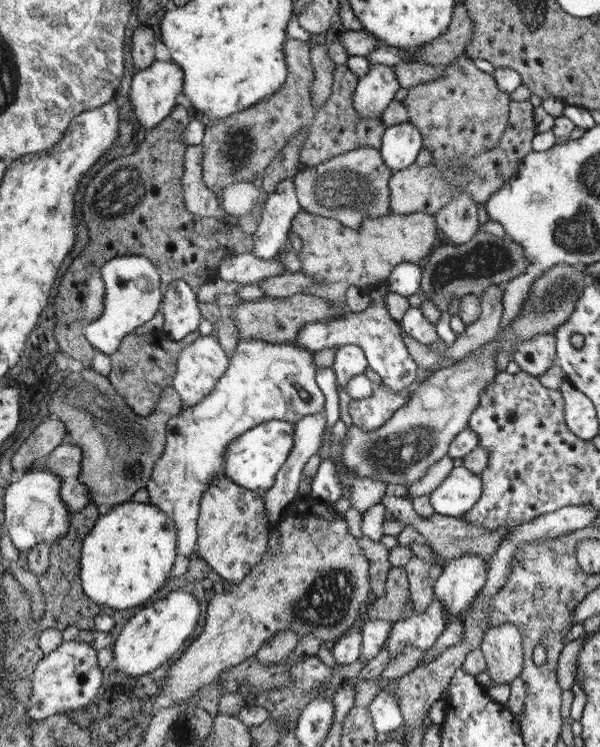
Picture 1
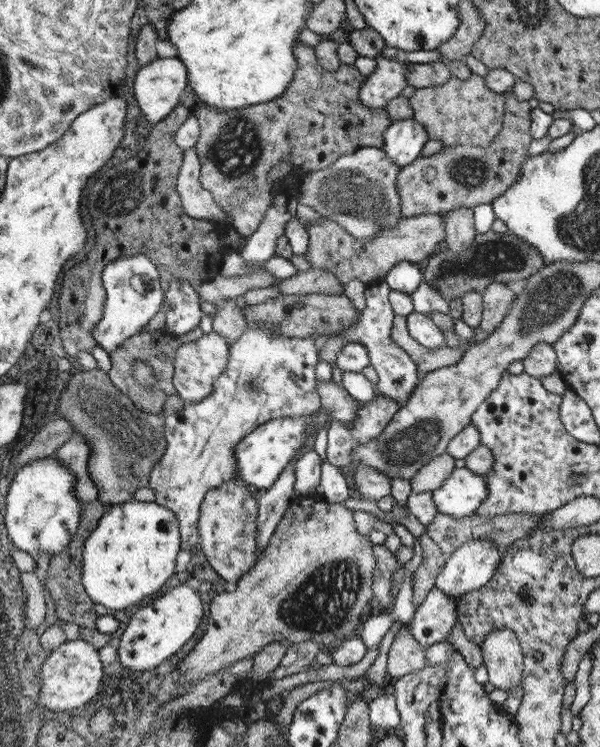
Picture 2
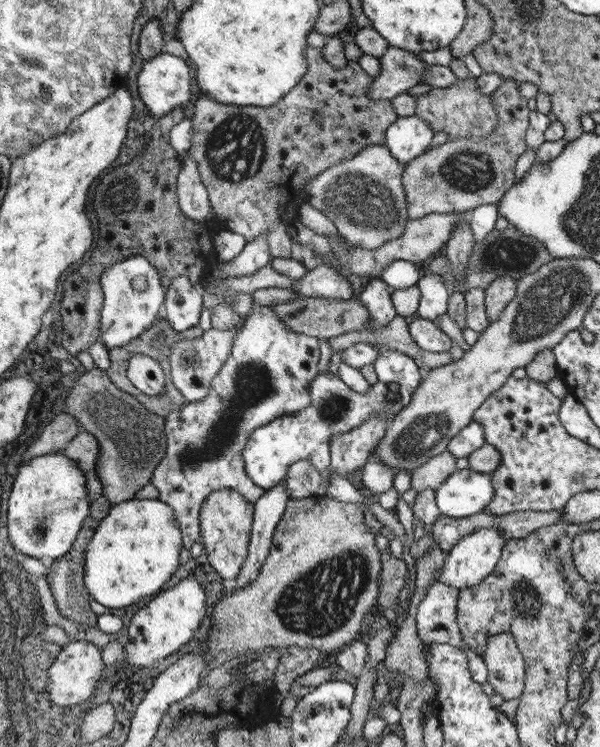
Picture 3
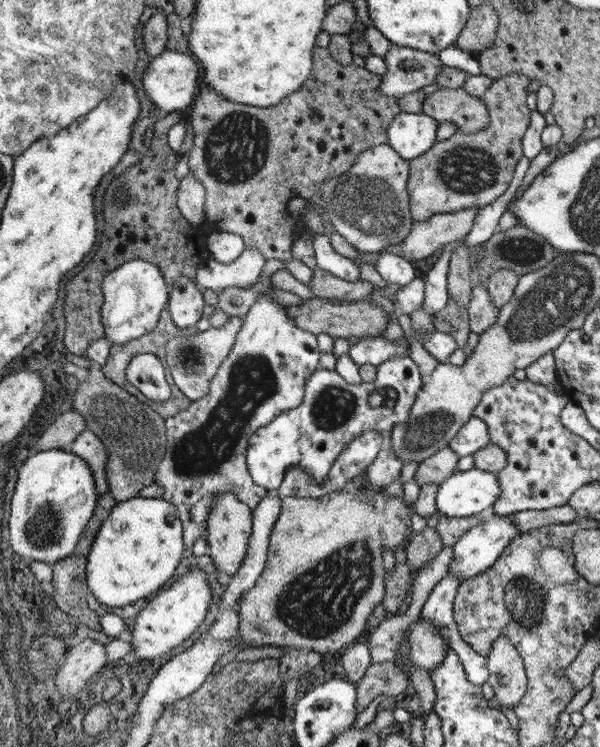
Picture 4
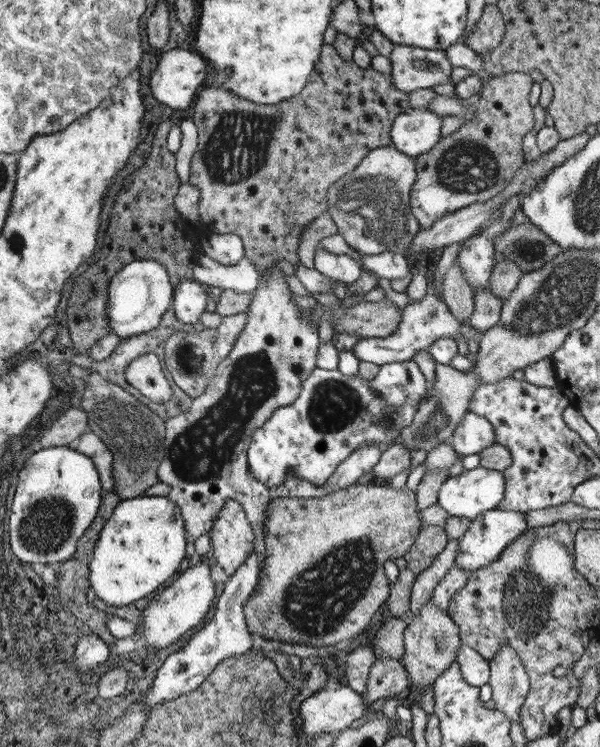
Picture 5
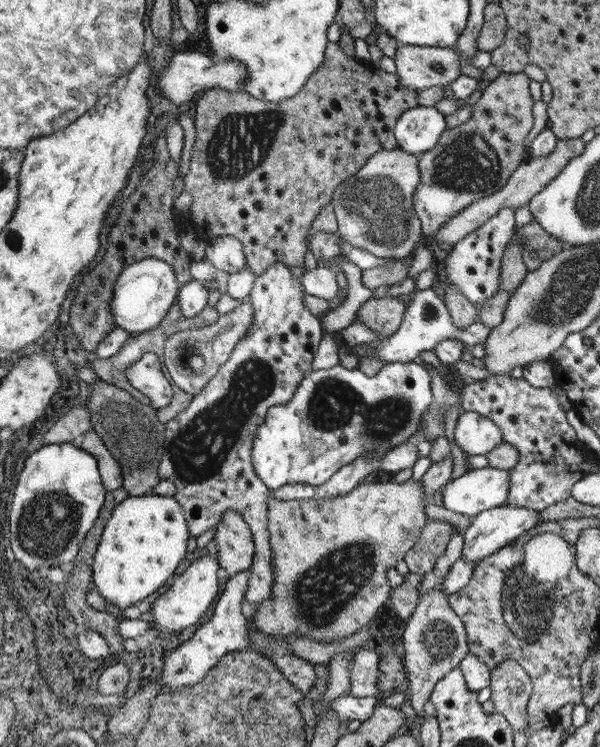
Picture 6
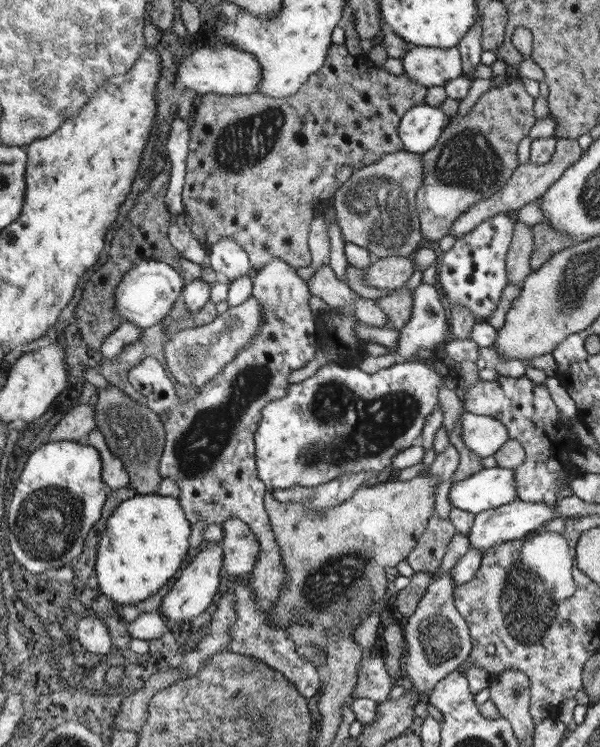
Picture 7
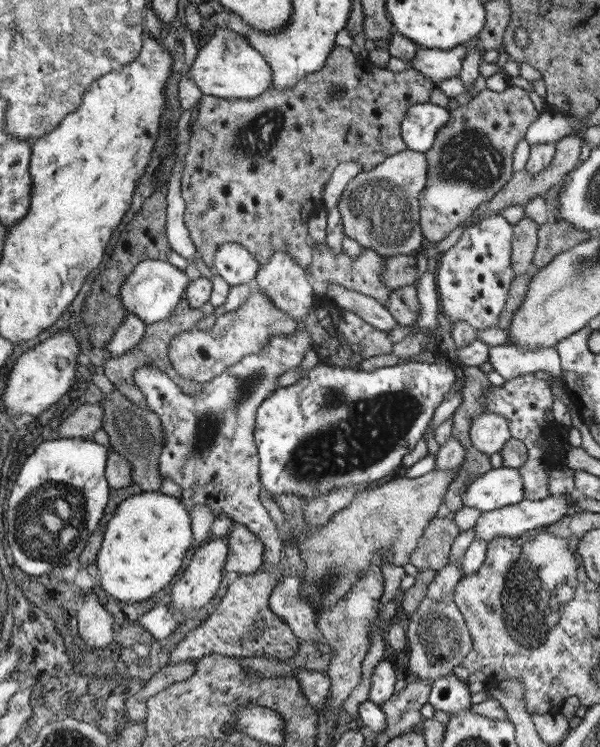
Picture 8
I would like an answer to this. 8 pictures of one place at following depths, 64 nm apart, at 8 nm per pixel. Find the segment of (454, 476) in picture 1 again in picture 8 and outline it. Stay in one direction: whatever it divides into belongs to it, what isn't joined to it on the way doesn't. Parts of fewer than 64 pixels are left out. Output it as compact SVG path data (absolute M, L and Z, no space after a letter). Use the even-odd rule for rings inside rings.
M495 468L483 478L467 486L463 504L479 508L483 512L495 512L511 504L519 504L523 498L523 474L515 468Z

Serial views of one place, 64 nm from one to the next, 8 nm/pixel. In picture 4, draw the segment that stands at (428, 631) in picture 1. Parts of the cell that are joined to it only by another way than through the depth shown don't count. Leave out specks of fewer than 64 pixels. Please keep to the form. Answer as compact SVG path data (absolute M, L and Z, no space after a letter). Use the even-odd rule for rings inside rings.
M447 574L439 584L435 584L435 588L431 590L429 598L423 604L423 612L421 616L431 618L433 622L437 622L443 628L443 634L449 638L451 650L457 654L457 658L463 664L463 672L465 678L475 684L481 686L483 682L489 680L489 670L487 670L487 658L477 654L457 632L457 624L455 624L455 616L453 616L453 602L457 596L457 588L461 586L463 578L457 574Z

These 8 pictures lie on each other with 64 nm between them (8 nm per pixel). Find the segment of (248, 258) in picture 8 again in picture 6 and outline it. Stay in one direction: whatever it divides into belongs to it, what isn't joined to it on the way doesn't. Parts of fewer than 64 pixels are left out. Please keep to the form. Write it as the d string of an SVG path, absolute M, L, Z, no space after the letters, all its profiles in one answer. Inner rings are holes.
M217 236L209 240L205 248L205 260L215 268L215 272L235 274L247 268L247 258L243 252L243 244L235 236Z

